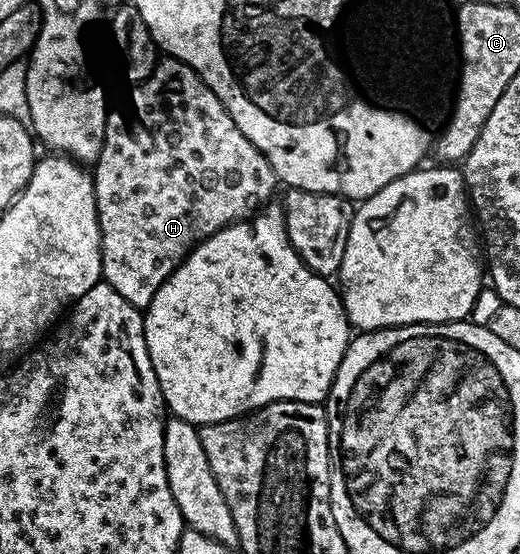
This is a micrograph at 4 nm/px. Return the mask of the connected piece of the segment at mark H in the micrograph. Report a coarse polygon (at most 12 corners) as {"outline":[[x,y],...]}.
{"outline":[[159,61],[92,166],[102,277],[145,308],[273,199],[191,66]]}

